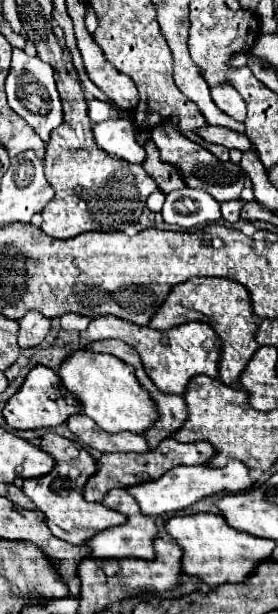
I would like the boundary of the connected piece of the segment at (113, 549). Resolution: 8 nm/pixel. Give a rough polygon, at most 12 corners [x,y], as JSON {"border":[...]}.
{"border":[[124,490],[102,504],[126,522],[92,536],[92,558],[154,558],[154,518]]}

